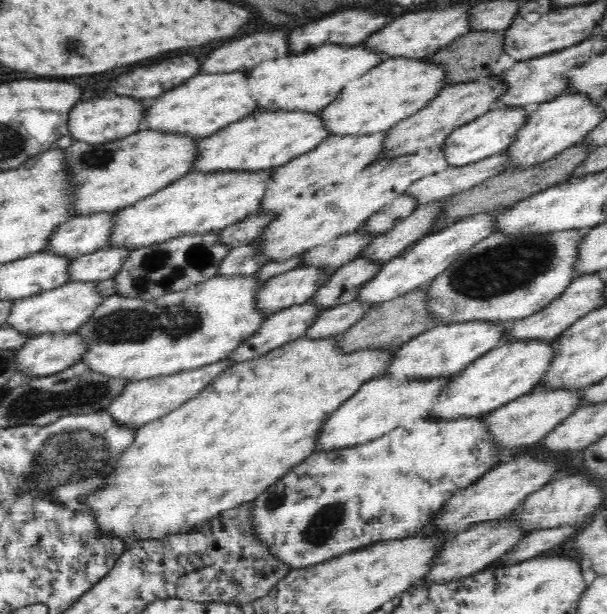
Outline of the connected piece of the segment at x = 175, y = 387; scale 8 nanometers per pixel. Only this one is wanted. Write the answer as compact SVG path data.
M219 361L203 368L165 378L126 383L121 392L117 396L113 396L113 400L103 409L105 409L109 418L117 423L117 426L125 427L125 430L135 432L138 428L145 426L145 424L149 424L149 422L153 422L153 420L157 420L162 416L167 416L167 414L173 412L173 409L185 404L185 401L191 400L193 396L197 396L198 392L205 390L227 366L228 364L225 364L225 362Z

